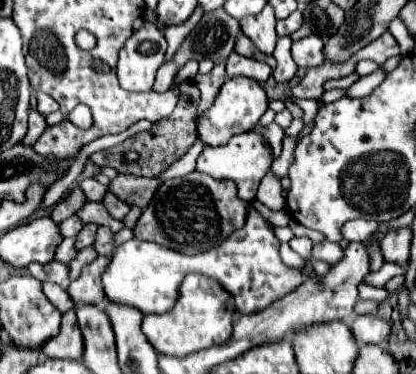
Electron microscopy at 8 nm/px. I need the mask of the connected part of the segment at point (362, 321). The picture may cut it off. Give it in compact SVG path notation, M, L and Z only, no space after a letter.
M373 314L357 316L351 324L351 330L357 336L359 344L381 344L381 346L389 342L389 332L391 332L389 322Z

